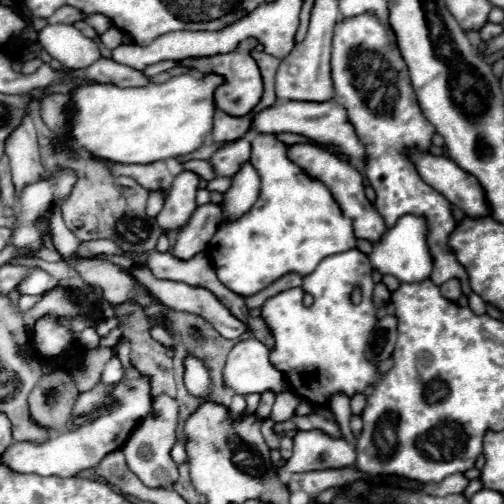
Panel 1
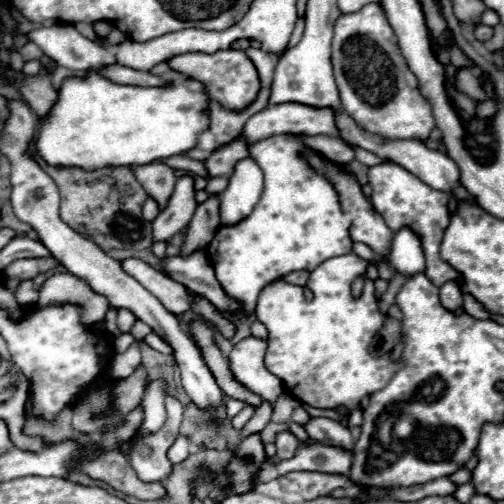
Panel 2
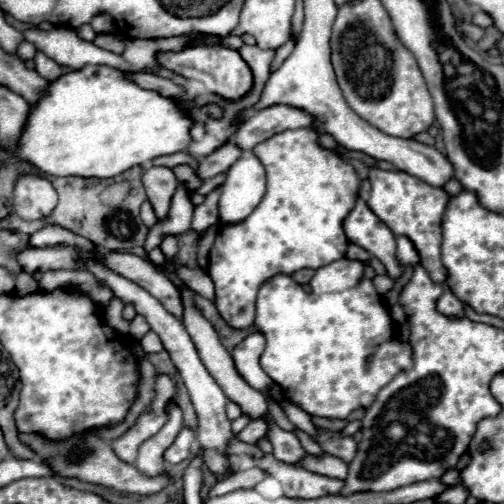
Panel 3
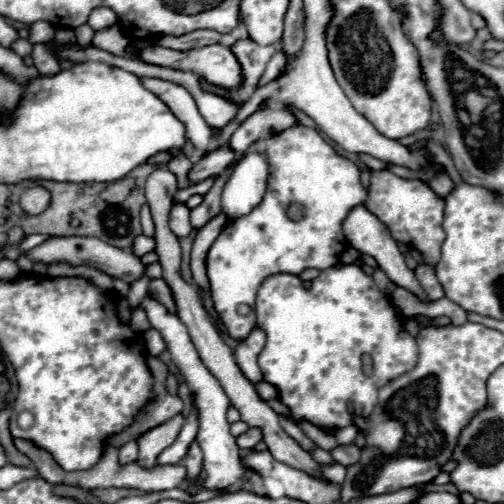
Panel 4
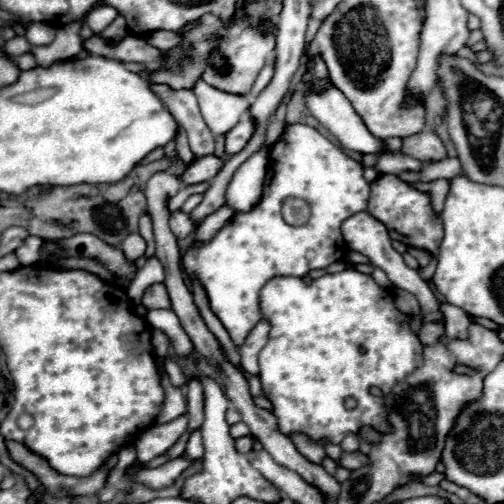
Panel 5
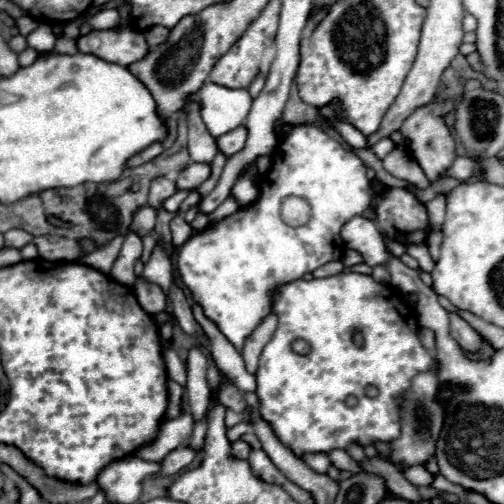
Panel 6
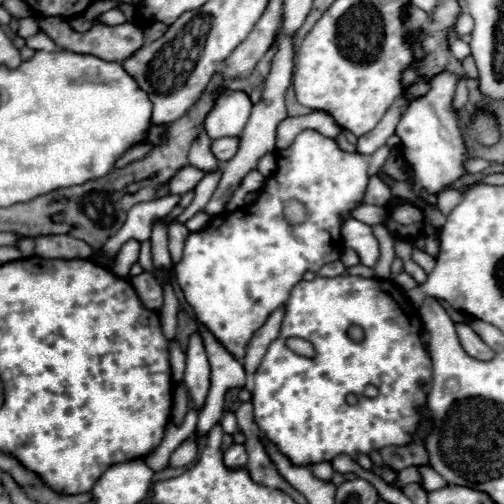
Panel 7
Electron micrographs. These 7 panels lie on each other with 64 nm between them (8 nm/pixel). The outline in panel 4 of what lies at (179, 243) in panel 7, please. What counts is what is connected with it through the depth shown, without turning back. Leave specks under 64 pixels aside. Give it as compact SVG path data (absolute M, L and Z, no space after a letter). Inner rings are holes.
M174 202L172 212L170 212L170 230L180 238L188 236L192 232L190 224L190 208L184 202Z

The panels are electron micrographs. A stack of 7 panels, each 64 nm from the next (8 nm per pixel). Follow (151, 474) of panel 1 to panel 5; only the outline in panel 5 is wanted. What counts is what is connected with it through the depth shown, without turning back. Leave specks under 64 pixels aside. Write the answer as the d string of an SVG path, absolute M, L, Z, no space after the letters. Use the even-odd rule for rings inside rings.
M178 416L172 422L152 424L144 432L140 432L140 436L134 440L138 452L138 464L148 464L148 460L160 456L170 446L174 446L174 442L184 434L186 426L188 426L188 418Z

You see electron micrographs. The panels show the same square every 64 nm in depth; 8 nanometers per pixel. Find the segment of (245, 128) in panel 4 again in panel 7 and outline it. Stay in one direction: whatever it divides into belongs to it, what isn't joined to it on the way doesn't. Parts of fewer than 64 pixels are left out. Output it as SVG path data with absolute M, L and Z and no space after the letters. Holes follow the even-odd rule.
M226 136L226 138L218 138L212 142L212 152L218 160L226 162L238 152L238 146L240 146L240 136L234 136L234 138Z

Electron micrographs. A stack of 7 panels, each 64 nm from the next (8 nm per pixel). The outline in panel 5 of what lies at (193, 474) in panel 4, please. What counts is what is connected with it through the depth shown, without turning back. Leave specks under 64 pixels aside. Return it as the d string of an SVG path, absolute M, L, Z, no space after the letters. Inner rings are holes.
M196 430L192 436L190 436L190 440L188 440L188 446L186 446L186 456L188 456L188 460L190 462L194 462L194 460L198 460L198 458L202 458L202 438L200 438L200 430Z

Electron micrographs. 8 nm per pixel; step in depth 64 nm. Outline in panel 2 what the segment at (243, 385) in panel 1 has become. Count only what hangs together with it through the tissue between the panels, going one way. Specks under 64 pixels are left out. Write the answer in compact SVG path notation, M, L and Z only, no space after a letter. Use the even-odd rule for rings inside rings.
M248 336L232 348L228 356L228 366L238 384L274 404L276 398L284 392L284 384L278 376L272 376L272 372L268 372L268 368L264 366L264 354L266 342Z

